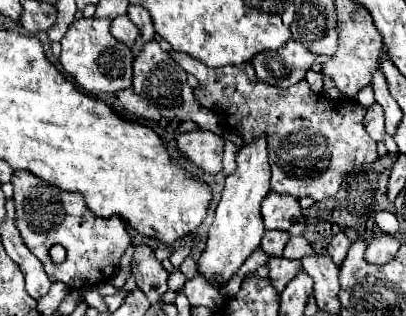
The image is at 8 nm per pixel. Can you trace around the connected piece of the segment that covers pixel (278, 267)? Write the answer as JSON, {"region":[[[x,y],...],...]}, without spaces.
{"region":[[[270,257],[266,261],[266,267],[268,267],[268,277],[270,277],[270,283],[276,291],[282,291],[282,287],[286,287],[286,283],[290,279],[294,279],[294,275],[300,271],[300,261],[292,261],[292,259],[286,259],[286,257]]]}

